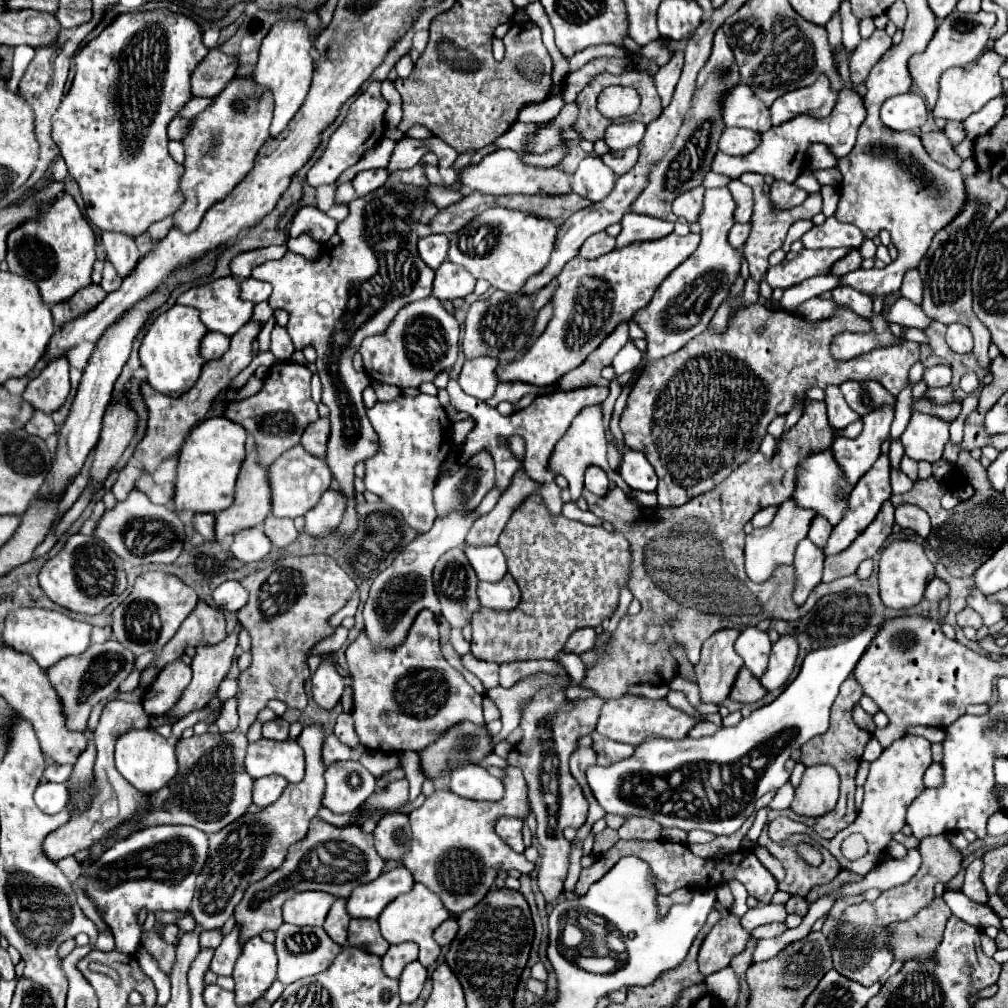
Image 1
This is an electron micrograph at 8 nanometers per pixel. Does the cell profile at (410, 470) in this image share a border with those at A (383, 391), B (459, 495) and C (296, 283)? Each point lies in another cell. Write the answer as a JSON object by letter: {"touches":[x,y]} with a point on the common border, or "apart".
{"A":{"touches":[390,399]},"B":{"touches":[433,498]},"C":{"touches":[375,433]}}

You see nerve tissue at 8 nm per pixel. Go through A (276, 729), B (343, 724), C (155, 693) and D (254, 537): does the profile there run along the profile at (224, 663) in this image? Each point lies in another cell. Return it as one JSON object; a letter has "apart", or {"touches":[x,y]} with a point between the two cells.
{"A":"apart","B":"apart","C":{"touches":[183,690]},"D":"apart"}

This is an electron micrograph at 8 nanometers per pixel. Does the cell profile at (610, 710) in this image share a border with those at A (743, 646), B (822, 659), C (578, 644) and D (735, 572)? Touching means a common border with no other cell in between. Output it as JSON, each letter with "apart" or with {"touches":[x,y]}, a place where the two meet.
{"A":"apart","B":{"touches":[662,736]},"C":"apart","D":{"touches":[616,698]}}

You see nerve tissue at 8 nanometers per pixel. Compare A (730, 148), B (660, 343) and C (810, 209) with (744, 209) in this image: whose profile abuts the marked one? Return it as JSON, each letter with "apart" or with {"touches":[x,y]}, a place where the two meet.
{"A":"apart","B":{"touches":[733,201]},"C":{"touches":[751,214]}}

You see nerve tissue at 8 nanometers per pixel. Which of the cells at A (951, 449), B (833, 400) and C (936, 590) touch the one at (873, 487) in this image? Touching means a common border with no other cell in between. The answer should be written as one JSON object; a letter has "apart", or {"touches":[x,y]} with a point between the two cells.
{"A":"apart","B":"apart","C":"apart"}

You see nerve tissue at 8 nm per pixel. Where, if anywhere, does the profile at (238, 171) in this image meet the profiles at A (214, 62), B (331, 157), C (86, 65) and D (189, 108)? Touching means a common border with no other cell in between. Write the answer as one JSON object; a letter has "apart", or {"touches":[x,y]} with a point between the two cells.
{"A":{"touches":[225,86]},"B":"apart","C":{"touches":[180,189]},"D":{"touches":[202,110]}}

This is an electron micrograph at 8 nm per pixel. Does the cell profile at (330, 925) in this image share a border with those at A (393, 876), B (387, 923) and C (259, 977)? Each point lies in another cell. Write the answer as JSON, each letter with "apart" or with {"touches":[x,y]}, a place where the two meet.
{"A":{"touches":[346,909]},"B":"apart","C":"apart"}

